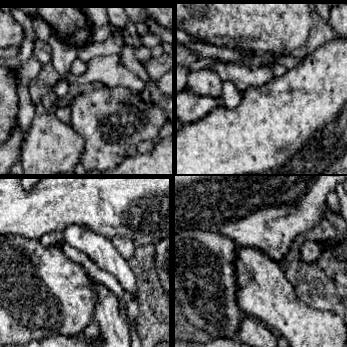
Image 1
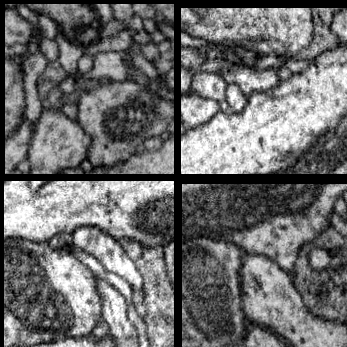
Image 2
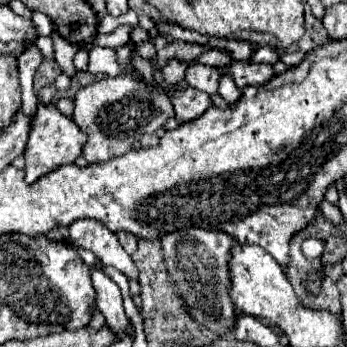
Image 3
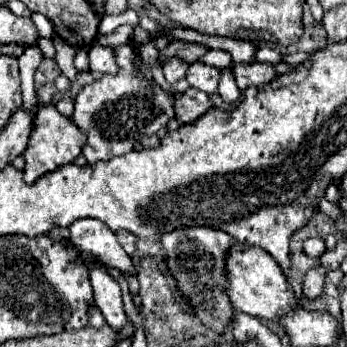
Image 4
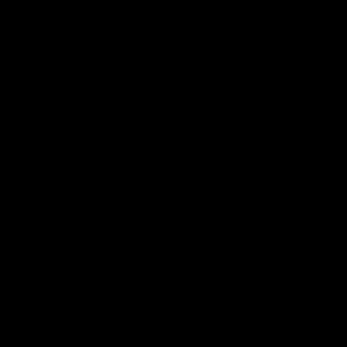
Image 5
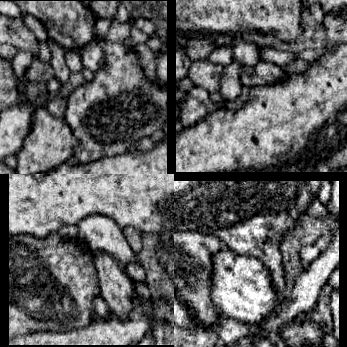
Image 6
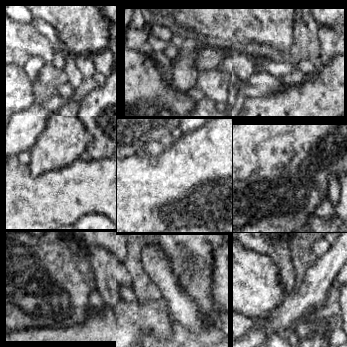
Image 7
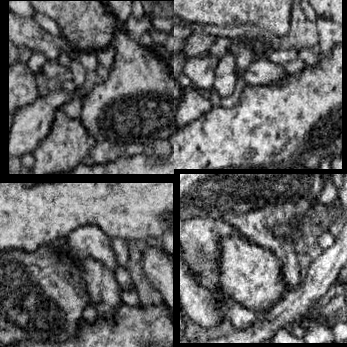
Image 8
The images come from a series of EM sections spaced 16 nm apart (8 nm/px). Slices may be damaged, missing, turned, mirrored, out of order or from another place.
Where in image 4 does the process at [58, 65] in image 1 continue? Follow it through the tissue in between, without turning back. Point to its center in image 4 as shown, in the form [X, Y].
[64, 51]

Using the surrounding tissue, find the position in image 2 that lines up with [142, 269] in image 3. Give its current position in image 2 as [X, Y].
[145, 276]

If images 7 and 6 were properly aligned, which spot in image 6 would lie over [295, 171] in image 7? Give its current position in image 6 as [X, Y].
[296, 160]

